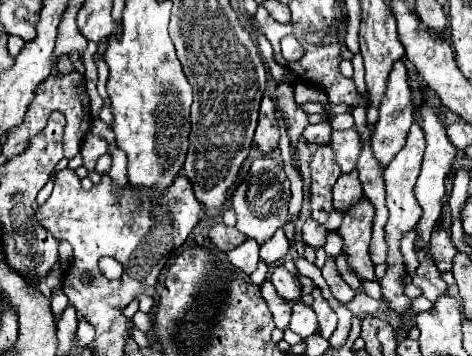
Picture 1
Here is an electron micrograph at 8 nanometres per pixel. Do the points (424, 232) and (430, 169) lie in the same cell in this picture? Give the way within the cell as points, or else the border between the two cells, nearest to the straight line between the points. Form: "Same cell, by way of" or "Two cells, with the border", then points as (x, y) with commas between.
Same cell, by way of (425, 224)

